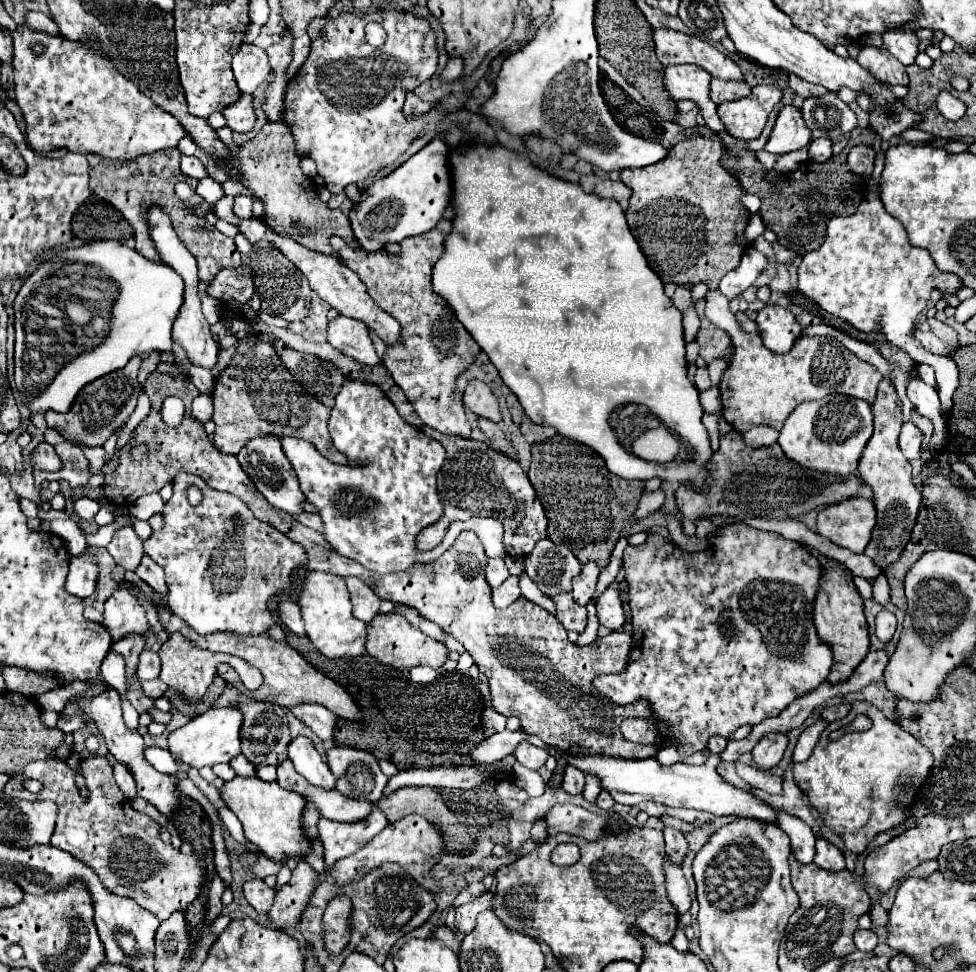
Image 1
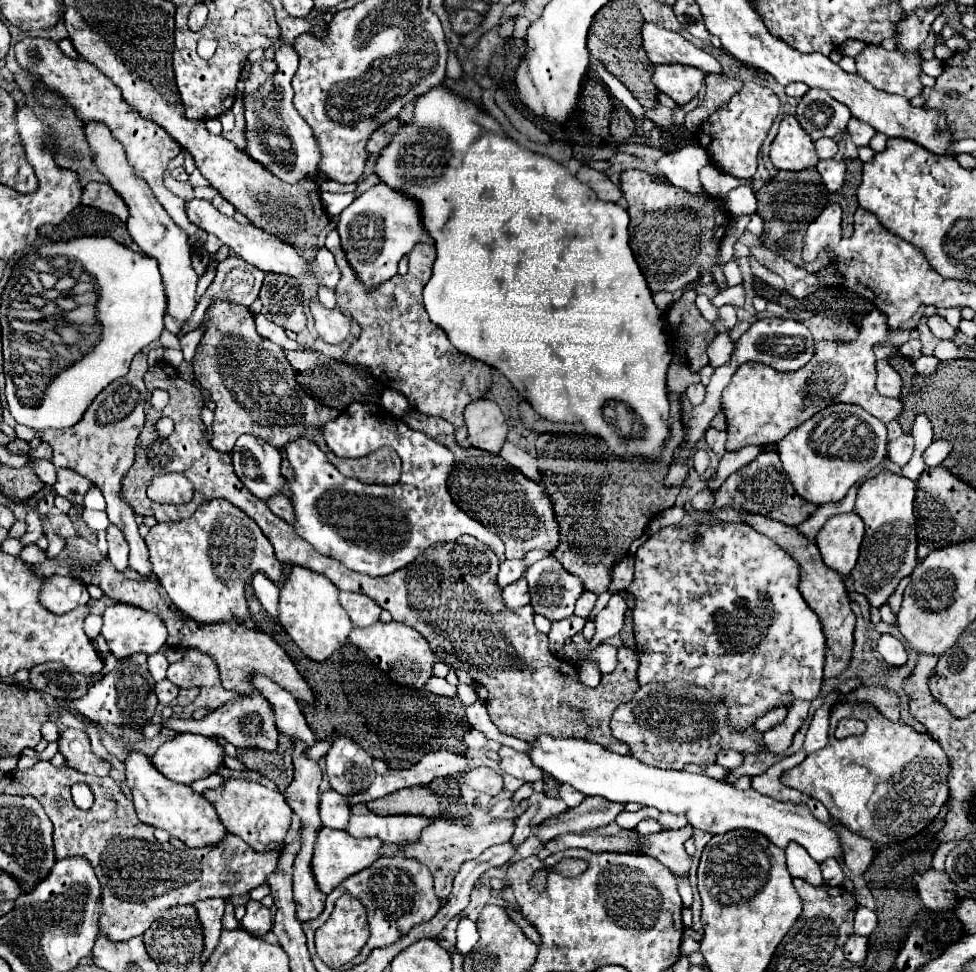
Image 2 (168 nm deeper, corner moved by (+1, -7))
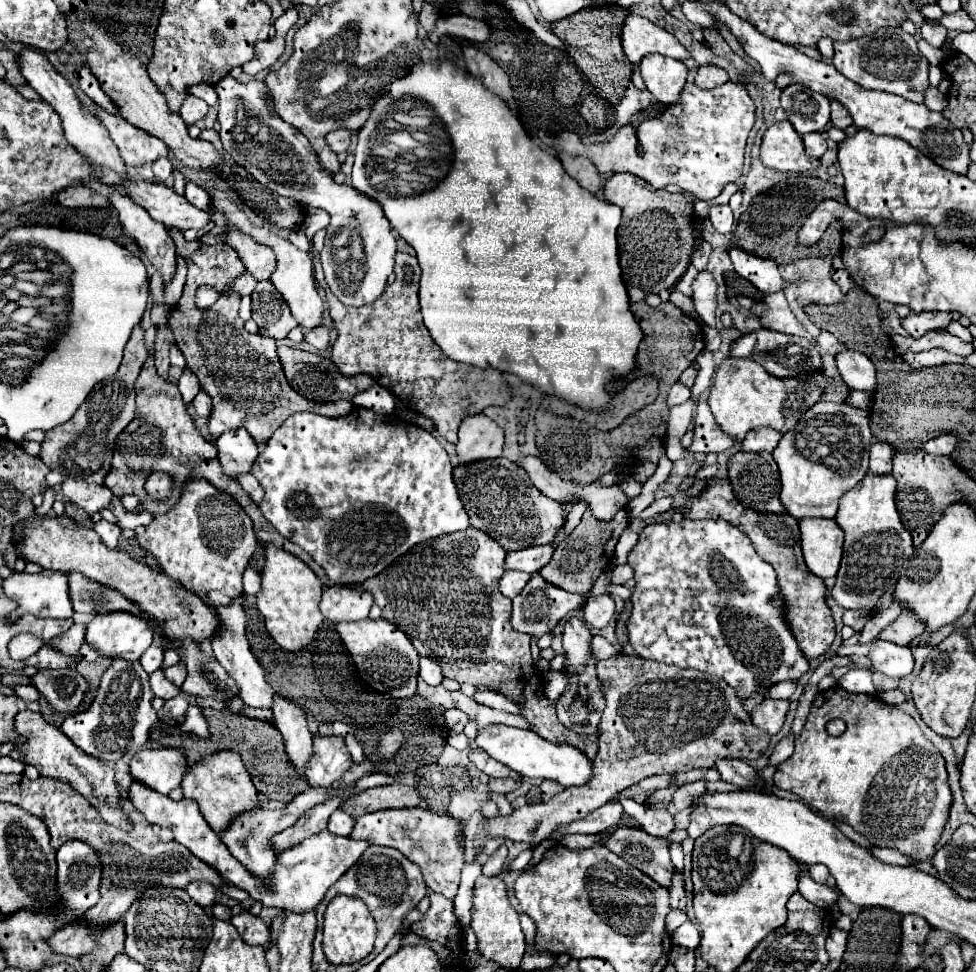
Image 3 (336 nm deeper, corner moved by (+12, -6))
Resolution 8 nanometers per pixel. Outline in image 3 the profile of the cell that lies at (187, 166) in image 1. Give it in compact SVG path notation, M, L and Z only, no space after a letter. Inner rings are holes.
M160 157L158 161L154 161L152 171L158 181L166 181L172 175L172 161L168 157Z

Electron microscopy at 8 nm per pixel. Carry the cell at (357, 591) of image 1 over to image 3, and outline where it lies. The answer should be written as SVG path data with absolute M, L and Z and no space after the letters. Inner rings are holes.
M360 587L326 589L320 601L322 615L332 623L366 619L370 607L372 607L372 595Z

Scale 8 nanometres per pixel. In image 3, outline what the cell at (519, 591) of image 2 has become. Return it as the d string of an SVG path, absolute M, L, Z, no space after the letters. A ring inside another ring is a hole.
M506 571L504 577L500 579L500 591L502 591L502 595L506 595L510 599L516 597L524 589L524 585L530 581L530 577L532 575L524 573L524 571Z

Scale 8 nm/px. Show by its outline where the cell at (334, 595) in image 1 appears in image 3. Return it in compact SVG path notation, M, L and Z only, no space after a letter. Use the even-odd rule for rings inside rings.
M268 543L266 561L262 569L262 589L256 595L256 607L264 615L268 633L282 649L298 651L314 639L318 627L324 621L318 609L320 597L322 597L322 585L316 573L296 555L290 555L288 551Z

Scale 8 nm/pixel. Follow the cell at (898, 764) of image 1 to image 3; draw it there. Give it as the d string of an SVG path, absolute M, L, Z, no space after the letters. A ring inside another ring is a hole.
M842 687L820 691L812 703L802 733L796 737L794 755L784 761L774 773L774 785L798 795L820 815L848 823L876 847L894 847L914 857L918 861L918 869L934 875L934 871L930 871L930 855L934 855L936 843L948 821L952 793L948 787L944 757L924 737L918 723L902 709L886 705L874 695L848 693ZM832 717L846 719L846 731L840 737L826 733L826 723Z

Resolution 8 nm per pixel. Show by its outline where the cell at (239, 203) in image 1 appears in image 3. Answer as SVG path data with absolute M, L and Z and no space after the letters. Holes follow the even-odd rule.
M192 181L185 184L185 197L190 199L190 203L194 203L198 209L208 209L208 205L210 205L208 191L204 191L200 185L196 185Z

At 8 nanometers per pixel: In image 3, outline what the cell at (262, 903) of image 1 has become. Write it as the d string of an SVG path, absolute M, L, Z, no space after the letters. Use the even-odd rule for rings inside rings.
M242 911L240 915L234 915L230 923L236 927L244 943L270 949L270 929L260 917L254 917L250 911Z

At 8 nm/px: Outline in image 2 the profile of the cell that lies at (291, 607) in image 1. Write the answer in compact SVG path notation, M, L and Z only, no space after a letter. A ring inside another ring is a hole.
M255 574L253 576L253 590L267 610L269 616L277 618L279 616L279 586L273 584L265 574Z

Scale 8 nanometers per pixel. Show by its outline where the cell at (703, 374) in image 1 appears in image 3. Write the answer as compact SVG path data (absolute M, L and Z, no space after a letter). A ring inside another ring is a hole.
M678 381L678 383L674 383L674 385L670 387L668 401L666 401L666 403L672 407L672 405L680 405L680 403L684 403L684 401L688 401L688 399L690 399L690 389Z

